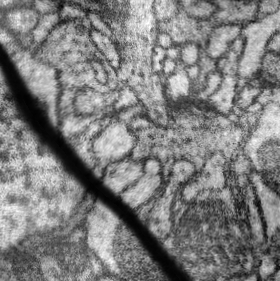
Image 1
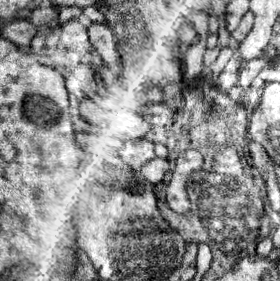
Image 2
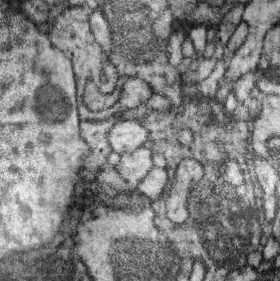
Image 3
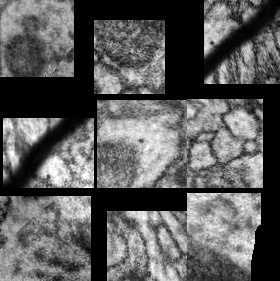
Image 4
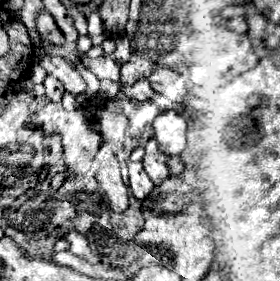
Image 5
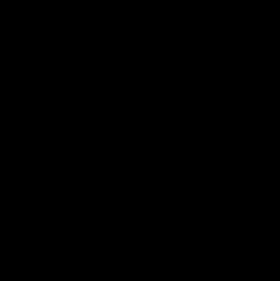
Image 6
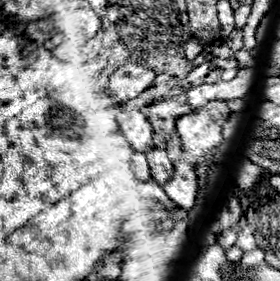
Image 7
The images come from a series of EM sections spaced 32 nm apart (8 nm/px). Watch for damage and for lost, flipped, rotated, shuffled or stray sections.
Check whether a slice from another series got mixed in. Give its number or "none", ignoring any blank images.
none

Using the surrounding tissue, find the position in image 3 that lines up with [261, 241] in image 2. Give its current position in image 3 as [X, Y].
[251, 253]

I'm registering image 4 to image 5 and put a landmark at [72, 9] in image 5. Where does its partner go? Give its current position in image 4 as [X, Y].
[185, 220]

